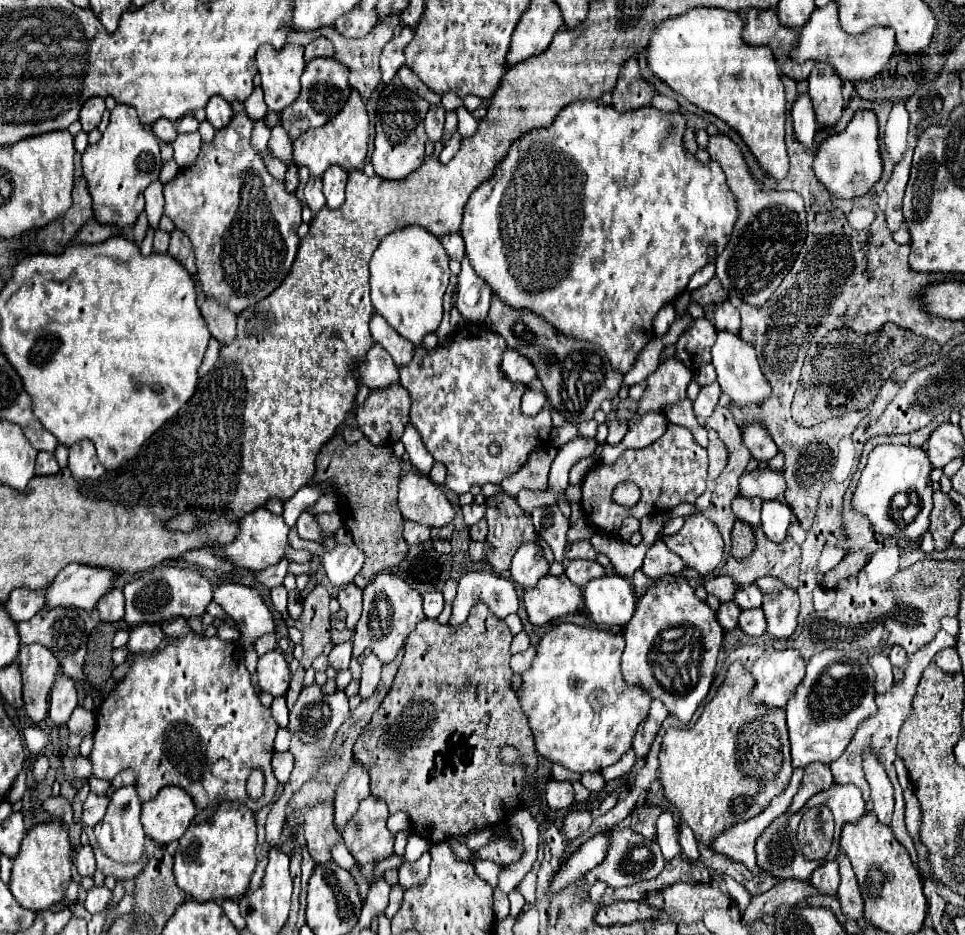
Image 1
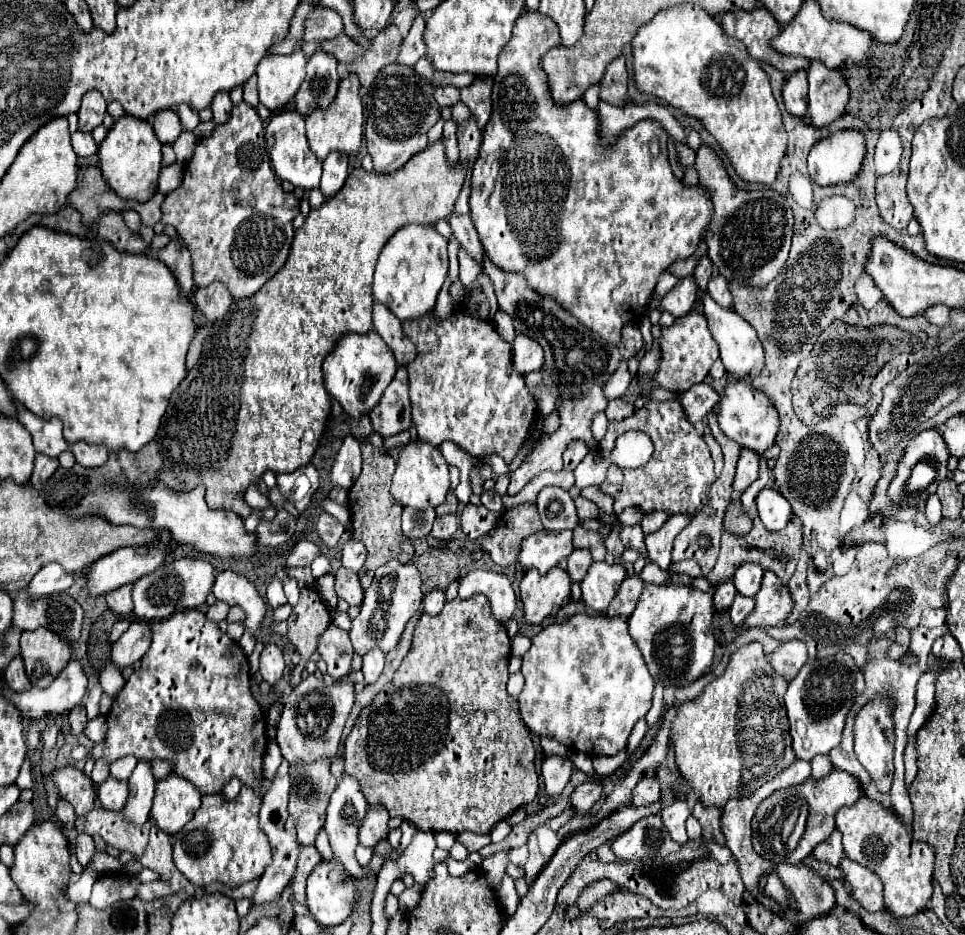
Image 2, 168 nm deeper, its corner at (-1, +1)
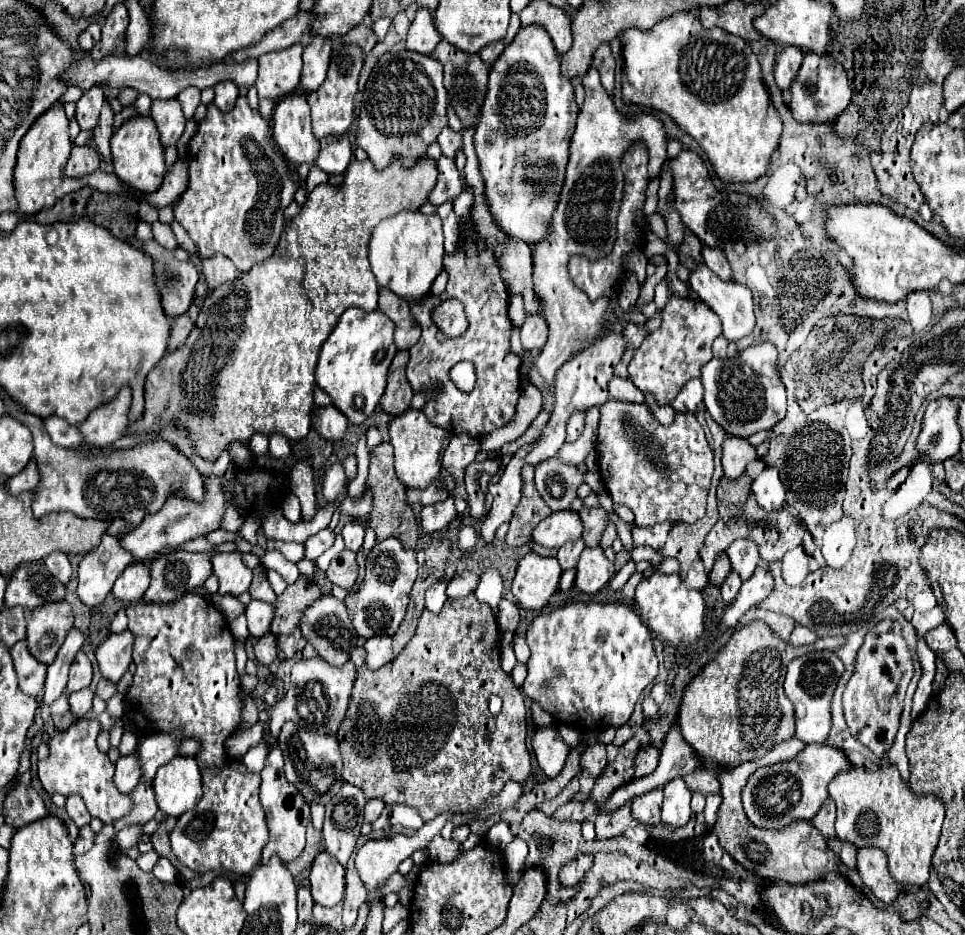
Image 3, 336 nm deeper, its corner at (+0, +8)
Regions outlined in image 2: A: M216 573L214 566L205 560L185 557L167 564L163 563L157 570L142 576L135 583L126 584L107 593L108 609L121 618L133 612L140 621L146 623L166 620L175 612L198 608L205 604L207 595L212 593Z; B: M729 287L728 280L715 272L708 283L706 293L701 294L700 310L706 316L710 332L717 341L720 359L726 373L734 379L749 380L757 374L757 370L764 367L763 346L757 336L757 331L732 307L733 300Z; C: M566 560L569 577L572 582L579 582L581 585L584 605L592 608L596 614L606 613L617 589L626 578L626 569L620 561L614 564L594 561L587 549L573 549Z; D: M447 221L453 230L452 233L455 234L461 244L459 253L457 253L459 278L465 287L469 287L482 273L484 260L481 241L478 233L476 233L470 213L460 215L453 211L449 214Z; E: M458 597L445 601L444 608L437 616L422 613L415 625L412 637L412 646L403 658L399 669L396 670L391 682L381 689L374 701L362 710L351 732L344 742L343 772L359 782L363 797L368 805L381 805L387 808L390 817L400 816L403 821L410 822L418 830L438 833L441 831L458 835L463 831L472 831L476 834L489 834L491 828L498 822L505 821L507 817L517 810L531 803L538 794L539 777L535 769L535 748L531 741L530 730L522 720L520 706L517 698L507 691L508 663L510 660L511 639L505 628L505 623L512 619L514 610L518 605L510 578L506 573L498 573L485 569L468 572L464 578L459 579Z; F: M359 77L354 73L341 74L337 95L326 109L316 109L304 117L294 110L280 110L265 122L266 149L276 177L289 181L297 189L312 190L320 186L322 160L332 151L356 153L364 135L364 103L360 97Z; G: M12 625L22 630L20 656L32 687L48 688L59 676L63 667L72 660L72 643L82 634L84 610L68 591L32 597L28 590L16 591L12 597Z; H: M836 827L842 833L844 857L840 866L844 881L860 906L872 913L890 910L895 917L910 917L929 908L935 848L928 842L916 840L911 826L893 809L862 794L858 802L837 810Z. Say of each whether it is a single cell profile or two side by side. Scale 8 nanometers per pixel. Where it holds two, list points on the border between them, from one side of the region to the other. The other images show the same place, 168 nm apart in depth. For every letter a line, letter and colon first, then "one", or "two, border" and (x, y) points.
A: two, border (133, 583), (131, 589), (132, 611)
B: two, border (706, 293), (721, 305), (731, 307)
C: two, border (594, 561), (586, 572), (579, 582)
D: two, border (461, 247), (471, 256), (481, 265)
E: two, border (457, 597), (466, 598), (474, 593), (481, 593), (488, 600), (492, 614), (504, 624)
F: two, border (306, 117), (305, 134), (308, 145), (310, 150), (321, 161)
G: two, border (22, 631), (44, 626), (71, 643)
H: two, border (844, 857), (849, 857), (866, 866), (879, 877), (879, 881), (883, 886), (885, 908)

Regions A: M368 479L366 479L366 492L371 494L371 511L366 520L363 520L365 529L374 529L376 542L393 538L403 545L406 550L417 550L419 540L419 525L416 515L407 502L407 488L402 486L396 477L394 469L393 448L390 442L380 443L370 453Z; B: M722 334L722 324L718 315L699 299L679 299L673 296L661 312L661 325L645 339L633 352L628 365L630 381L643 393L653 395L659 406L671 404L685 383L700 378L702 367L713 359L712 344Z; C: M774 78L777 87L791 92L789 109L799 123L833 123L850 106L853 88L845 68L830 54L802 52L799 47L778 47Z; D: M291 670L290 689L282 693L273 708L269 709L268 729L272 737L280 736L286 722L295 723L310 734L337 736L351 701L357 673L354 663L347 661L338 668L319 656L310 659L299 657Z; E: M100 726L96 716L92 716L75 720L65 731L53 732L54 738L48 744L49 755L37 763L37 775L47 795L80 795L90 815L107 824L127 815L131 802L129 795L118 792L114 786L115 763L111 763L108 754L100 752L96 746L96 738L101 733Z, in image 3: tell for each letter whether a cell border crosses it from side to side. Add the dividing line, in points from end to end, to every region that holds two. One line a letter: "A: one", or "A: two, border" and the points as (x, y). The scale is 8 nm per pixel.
A: one
B: one
C: two, border (805, 52), (797, 71), (789, 90)
D: one
E: one

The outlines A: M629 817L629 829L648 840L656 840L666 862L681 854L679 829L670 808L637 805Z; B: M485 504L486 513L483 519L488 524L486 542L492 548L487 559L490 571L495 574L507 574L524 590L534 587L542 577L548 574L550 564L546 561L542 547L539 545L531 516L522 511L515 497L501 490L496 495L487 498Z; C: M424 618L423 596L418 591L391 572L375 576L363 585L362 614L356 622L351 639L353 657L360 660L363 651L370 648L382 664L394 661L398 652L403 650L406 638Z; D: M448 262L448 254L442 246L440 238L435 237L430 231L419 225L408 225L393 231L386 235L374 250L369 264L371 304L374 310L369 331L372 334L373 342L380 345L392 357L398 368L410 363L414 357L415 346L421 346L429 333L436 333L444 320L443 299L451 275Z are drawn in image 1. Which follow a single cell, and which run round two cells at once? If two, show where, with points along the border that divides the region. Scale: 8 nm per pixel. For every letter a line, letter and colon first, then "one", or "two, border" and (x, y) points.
A: two, border (664, 808), (655, 820), (655, 839)
B: two, border (538, 544), (533, 542), (523, 543), (513, 554), (507, 573)
C: one
D: two, border (374, 312), (377, 312), (414, 346)

